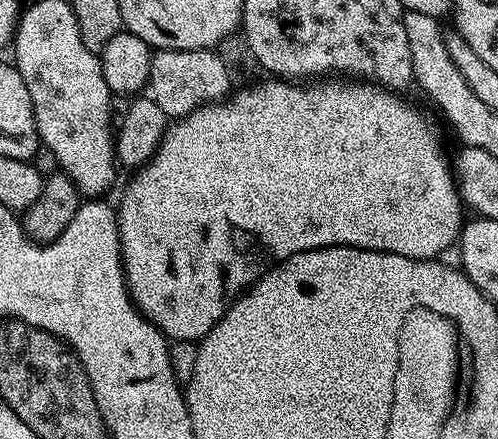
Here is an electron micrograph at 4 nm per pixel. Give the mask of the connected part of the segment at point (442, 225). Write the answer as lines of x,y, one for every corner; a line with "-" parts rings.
266,78
263,84
254,84
251,88
242,88
238,93
235,91
229,98
221,102
202,104
198,108
191,110
189,114
181,119
175,119
162,135
162,143
154,151
154,155
133,173
134,176
126,184
126,189
122,192
122,201
117,201
116,211
118,214
118,233
122,243
122,269
126,275
126,288
130,291
130,296
134,300
134,305
142,311
143,316
147,316
162,333
171,341
192,340
201,341
203,336
210,333
218,325
220,318
230,309
231,304
242,295
243,291
254,284
264,273
269,272
275,264
281,264
289,256
295,256
308,250
317,248
363,248
373,252
387,252
388,254
400,254
404,258
416,258
417,260
432,260
441,257
441,252
446,252
455,247
456,241
461,233
464,223
464,205
462,197
458,195
456,183
456,172
452,167
452,160
446,157
446,152
442,149
442,144
438,141
438,136
434,133
434,128
409,104
406,100
401,100
397,91
381,87
369,82
355,82
350,78
318,78
313,82
287,82
281,78

